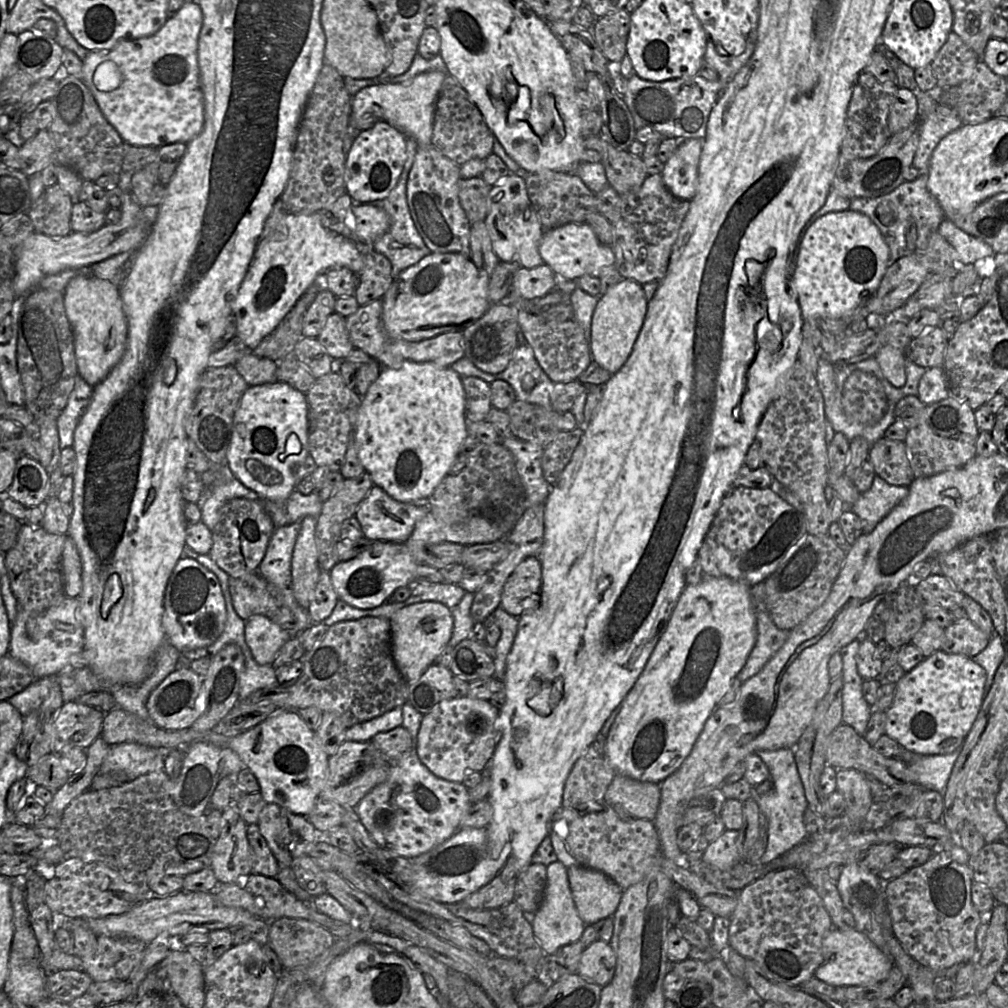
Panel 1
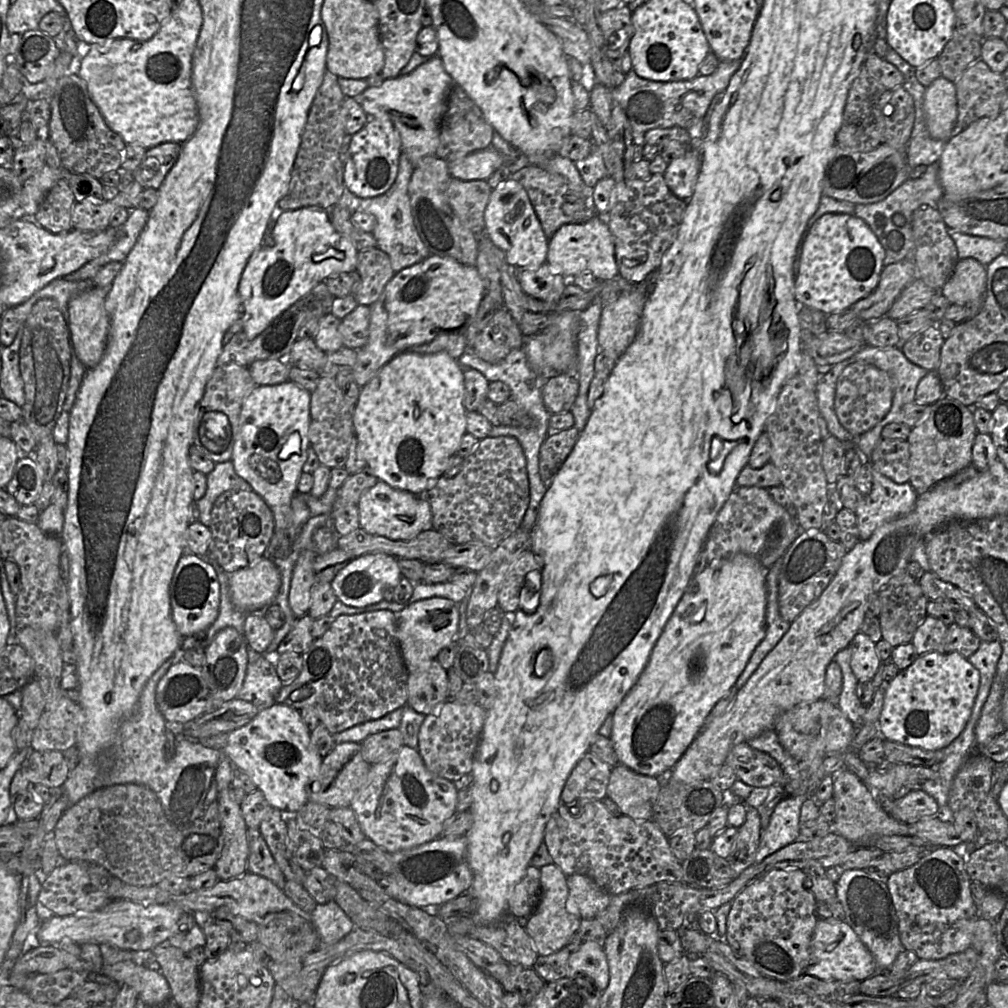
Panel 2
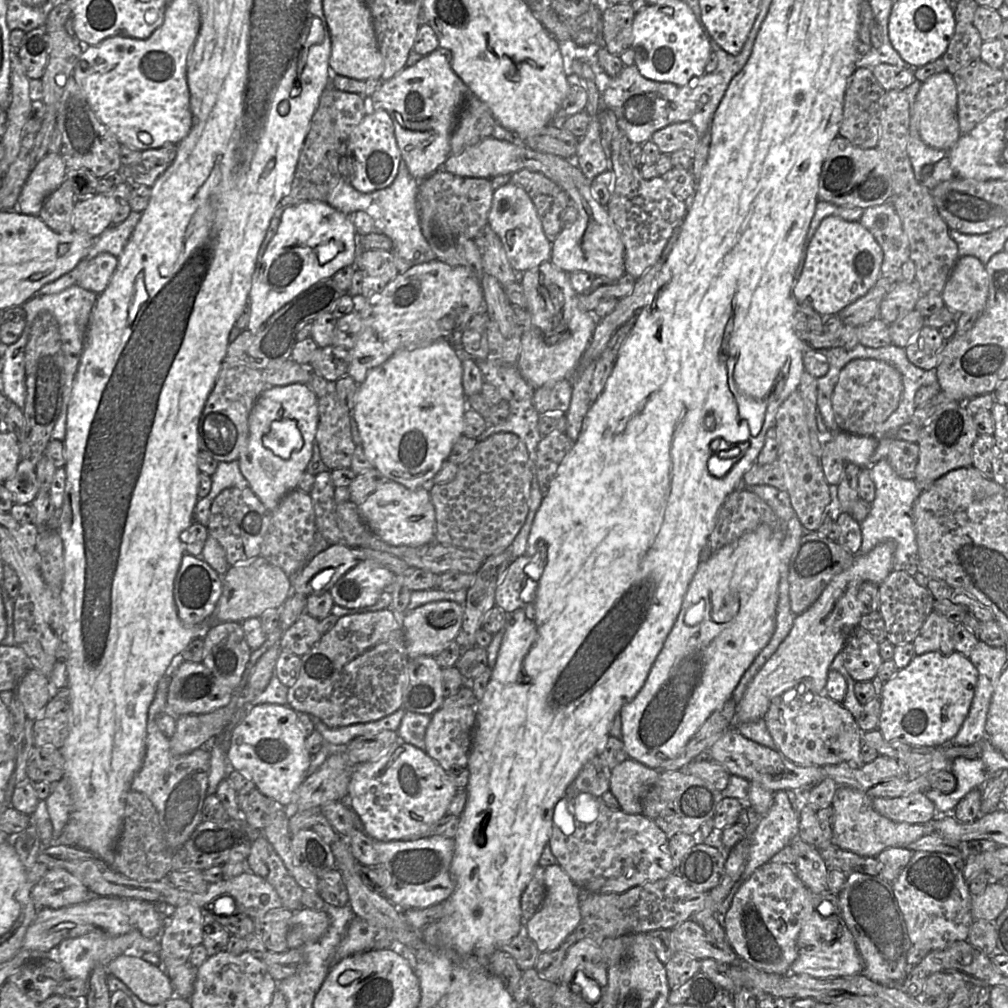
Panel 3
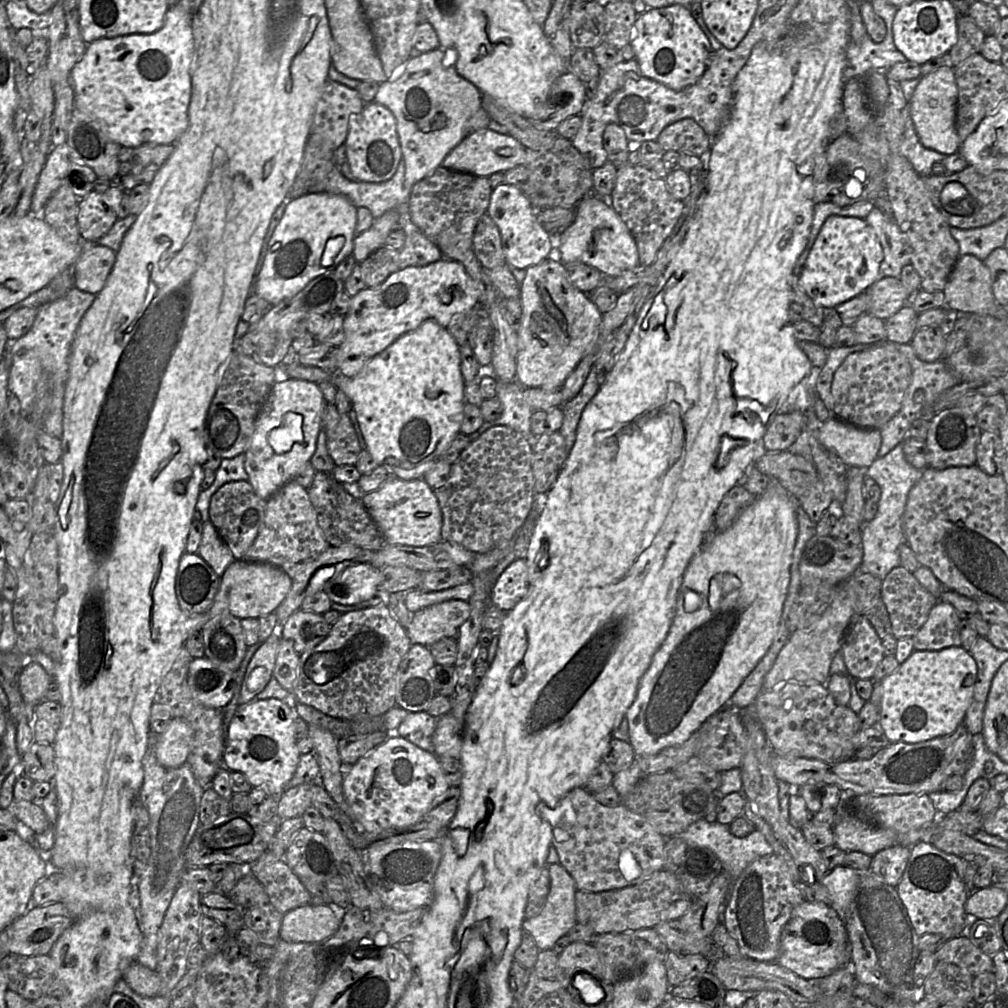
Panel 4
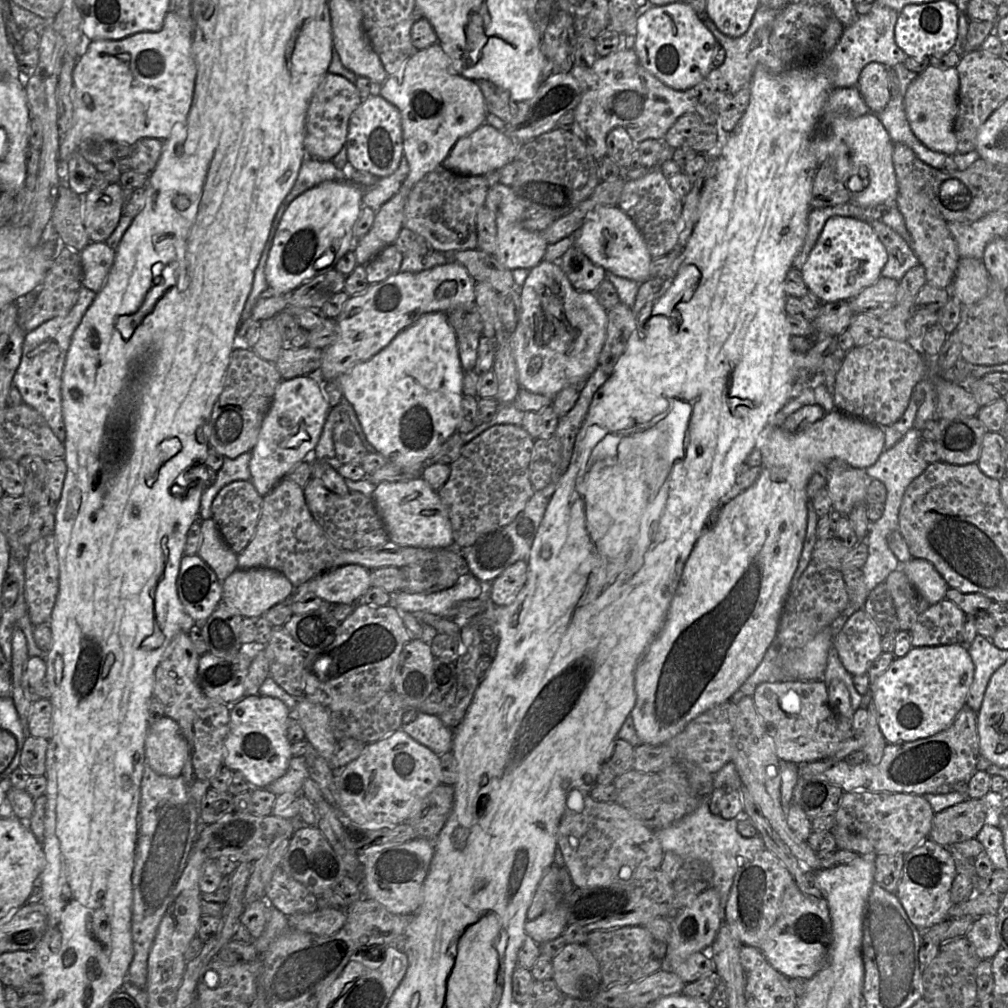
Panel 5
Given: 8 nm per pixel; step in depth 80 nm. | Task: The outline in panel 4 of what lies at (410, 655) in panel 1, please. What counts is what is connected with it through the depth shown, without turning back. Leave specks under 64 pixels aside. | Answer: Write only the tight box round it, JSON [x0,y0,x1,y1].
[405,600,470,647]

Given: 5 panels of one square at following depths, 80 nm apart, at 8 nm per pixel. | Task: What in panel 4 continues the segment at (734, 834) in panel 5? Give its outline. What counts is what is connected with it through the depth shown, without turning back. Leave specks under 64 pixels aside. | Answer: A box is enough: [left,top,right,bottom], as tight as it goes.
[678,818,774,882]

